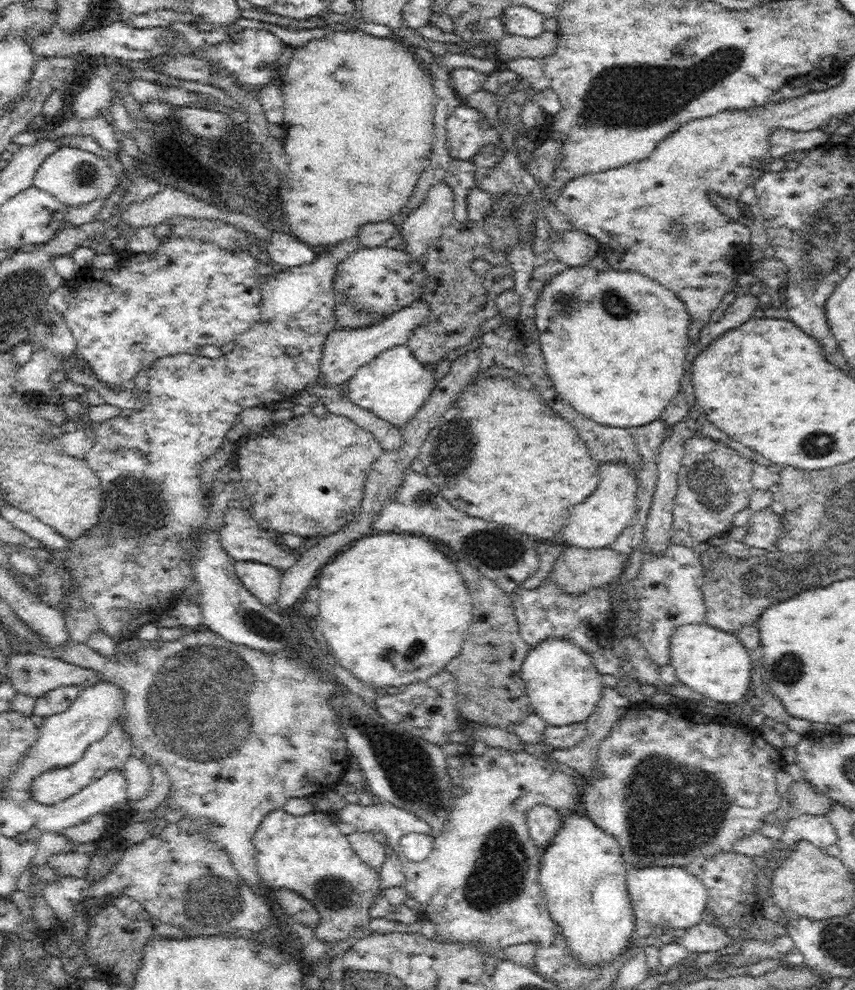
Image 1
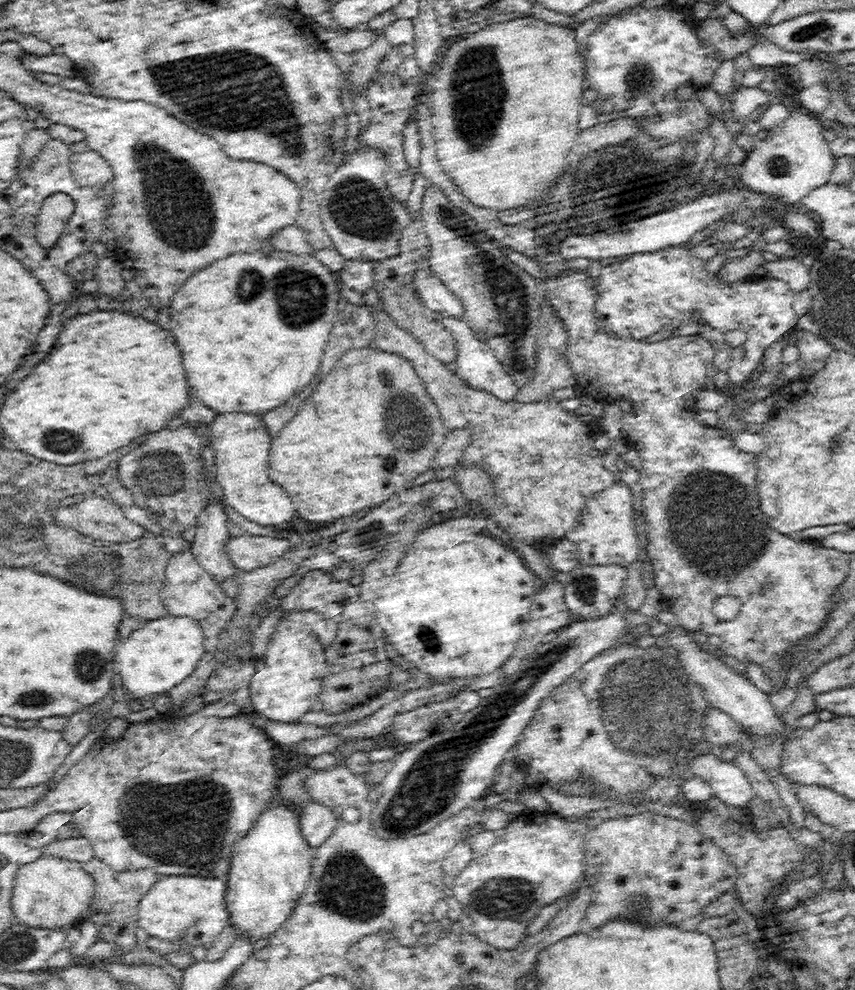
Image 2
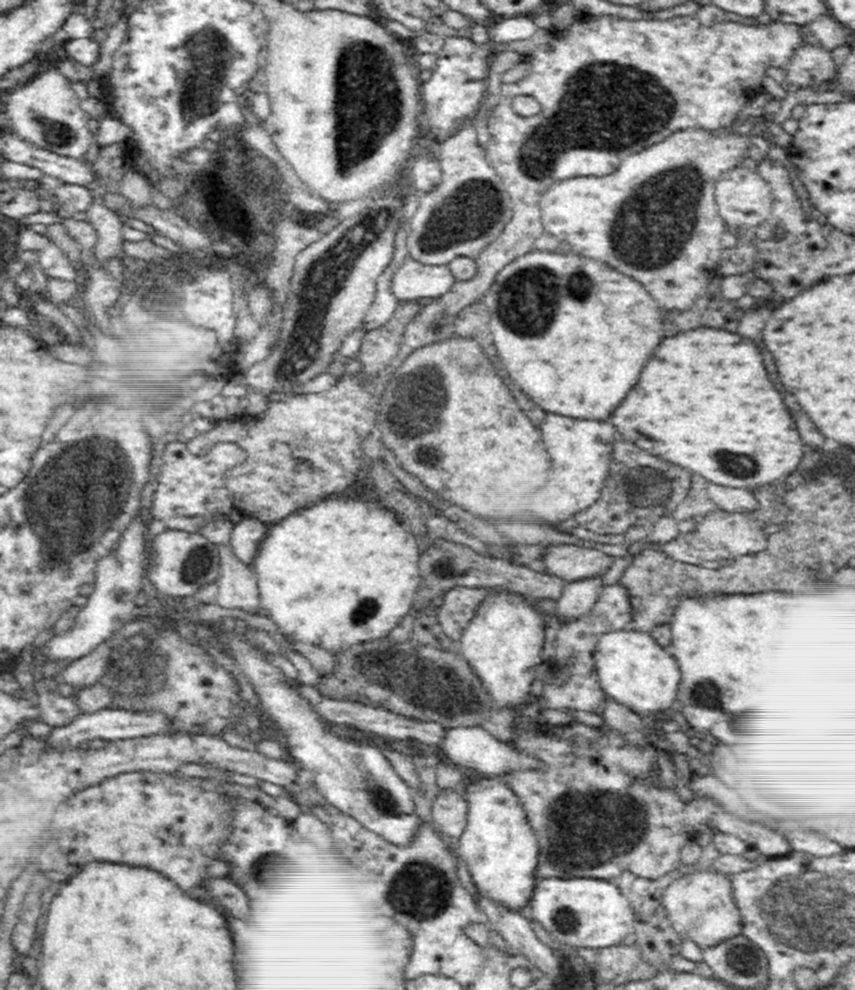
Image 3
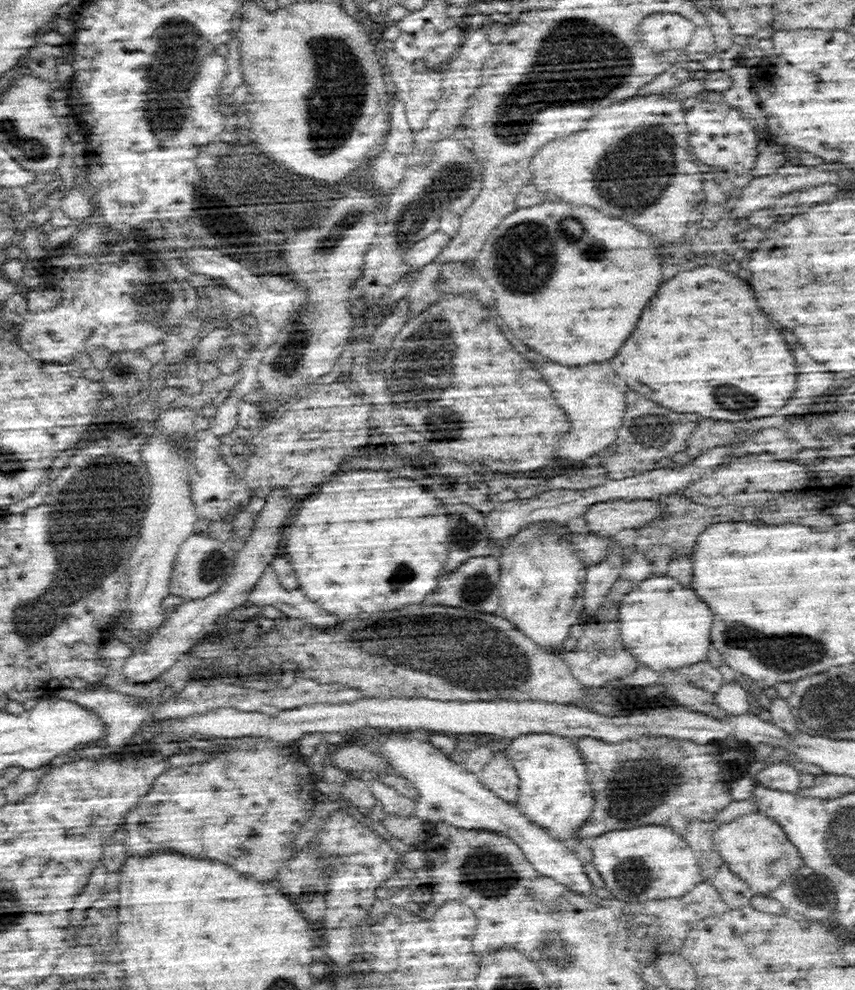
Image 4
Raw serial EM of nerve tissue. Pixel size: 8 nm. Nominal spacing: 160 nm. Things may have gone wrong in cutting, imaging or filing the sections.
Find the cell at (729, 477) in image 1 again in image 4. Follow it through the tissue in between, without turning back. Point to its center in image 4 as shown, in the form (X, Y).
(648, 433)

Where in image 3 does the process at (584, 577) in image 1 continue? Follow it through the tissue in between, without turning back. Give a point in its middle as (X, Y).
(572, 564)

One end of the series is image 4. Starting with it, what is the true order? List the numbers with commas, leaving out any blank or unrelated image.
4, 3, 2, 1

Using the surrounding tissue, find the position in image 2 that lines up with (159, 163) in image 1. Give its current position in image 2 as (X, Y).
(703, 157)

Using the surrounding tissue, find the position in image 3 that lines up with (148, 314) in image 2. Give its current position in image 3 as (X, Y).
(680, 333)

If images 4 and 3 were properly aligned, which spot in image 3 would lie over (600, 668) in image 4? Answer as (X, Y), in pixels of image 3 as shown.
(555, 712)

